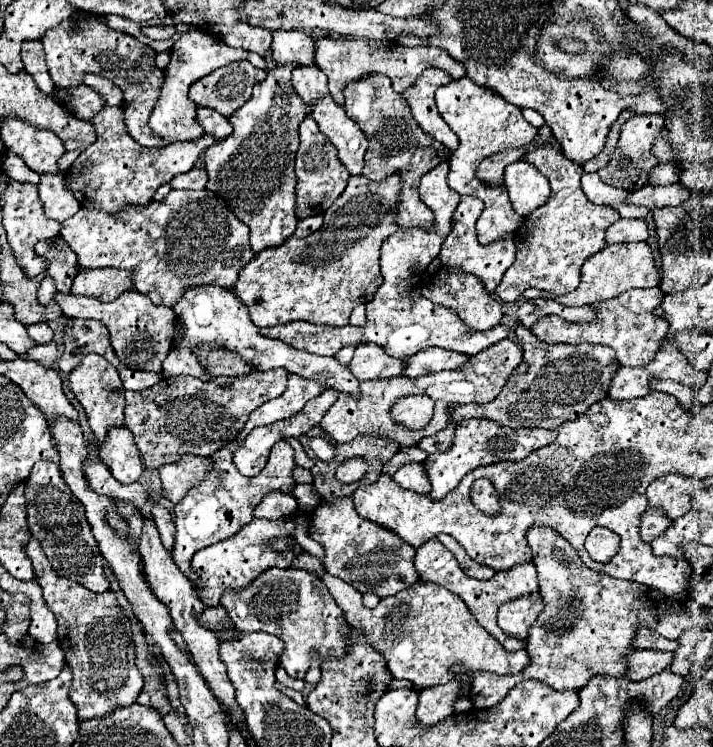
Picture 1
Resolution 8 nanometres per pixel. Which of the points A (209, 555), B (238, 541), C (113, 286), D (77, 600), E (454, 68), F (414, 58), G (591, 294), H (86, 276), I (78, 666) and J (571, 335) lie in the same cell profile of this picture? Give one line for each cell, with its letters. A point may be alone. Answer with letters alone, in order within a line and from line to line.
A B
C H
D I
E F
G
J

